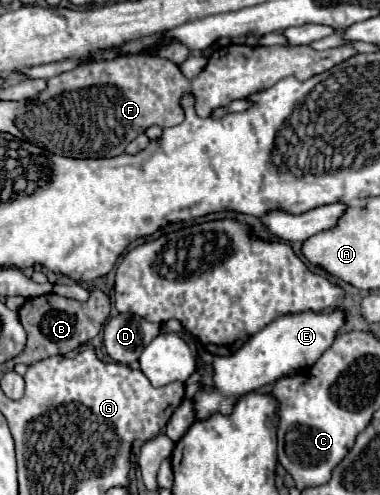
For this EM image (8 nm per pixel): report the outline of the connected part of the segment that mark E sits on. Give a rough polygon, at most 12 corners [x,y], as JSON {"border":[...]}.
{"border":[[344,310],[280,316],[236,354],[214,356],[196,420],[316,364]]}

